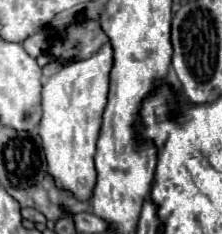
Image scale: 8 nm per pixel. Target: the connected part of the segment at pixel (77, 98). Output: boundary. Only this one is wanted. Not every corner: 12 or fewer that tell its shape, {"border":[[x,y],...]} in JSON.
{"border":[[113,49],[43,85],[39,135],[59,189],[89,201]]}

